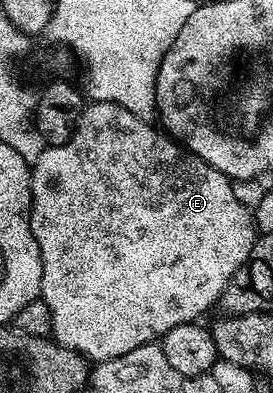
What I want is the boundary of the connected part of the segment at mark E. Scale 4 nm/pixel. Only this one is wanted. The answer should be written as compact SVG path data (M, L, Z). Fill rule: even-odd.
M96 101L83 108L74 134L63 145L51 145L32 163L30 170L30 226L32 235L40 247L42 264L42 291L40 299L48 303L52 311L53 340L82 354L91 362L107 361L124 355L141 345L149 345L166 336L172 327L197 322L201 313L212 310L218 304L218 296L228 287L232 275L248 259L256 240L255 214L246 210L238 198L235 182L225 177L216 167L204 163L185 144L174 140L169 132L161 133L151 122L140 119L132 111L107 101Z

